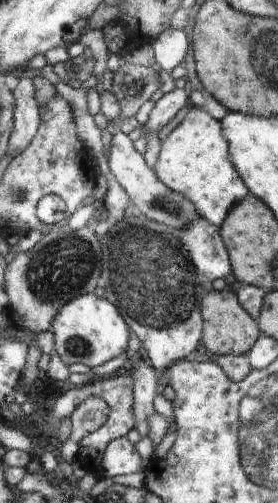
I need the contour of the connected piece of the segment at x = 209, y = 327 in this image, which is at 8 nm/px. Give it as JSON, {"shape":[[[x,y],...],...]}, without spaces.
{"shape":[[[225,288],[222,291],[210,291],[203,298],[202,315],[205,322],[203,342],[208,354],[247,355],[261,336],[258,321],[242,306],[238,295]]]}

